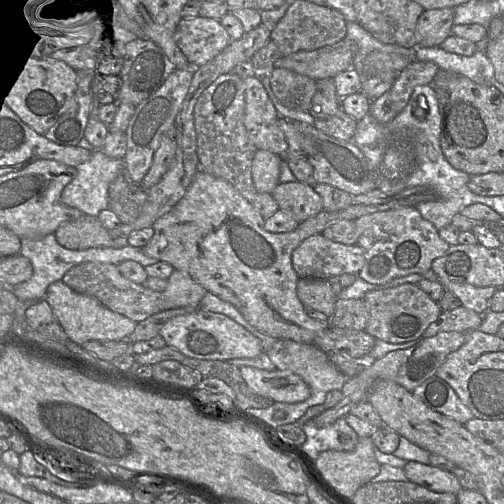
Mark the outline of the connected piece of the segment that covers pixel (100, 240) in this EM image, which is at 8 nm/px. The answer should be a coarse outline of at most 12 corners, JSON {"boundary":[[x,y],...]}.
{"boundary":[[98,216],[62,223],[54,232],[68,249],[113,248]]}

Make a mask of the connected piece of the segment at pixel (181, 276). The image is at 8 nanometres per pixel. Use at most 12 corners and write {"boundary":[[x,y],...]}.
{"boundary":[[174,269],[162,292],[161,310],[199,307],[208,291]]}

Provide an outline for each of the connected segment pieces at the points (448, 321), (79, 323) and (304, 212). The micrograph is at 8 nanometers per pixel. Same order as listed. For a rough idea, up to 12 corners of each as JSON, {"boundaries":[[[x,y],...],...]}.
{"boundaries":[[[461,305],[441,312],[421,338],[479,329],[482,314]],[[61,280],[44,299],[68,338],[126,340],[137,322]],[[279,182],[271,194],[298,222],[324,209],[314,187]]]}

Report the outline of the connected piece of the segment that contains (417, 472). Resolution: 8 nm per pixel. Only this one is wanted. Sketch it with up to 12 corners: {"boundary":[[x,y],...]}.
{"boundary":[[414,461],[408,481],[434,492],[462,489],[451,471]]}

